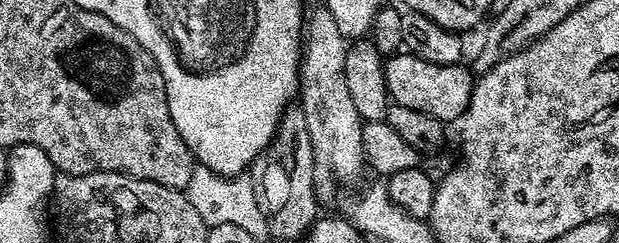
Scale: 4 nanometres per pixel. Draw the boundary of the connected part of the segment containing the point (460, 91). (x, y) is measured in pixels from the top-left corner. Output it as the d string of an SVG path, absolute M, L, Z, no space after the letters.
M406 50L388 55L385 63L384 74L387 79L387 90L394 103L409 106L409 110L421 110L421 114L429 114L444 122L458 121L465 114L476 81L472 69L468 65L468 69L466 68L466 63L425 62L425 58L412 56Z

